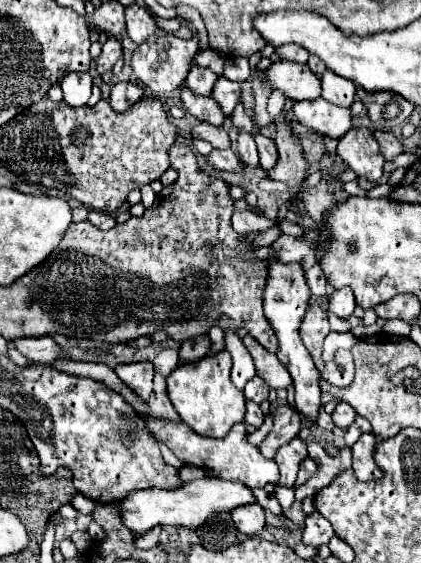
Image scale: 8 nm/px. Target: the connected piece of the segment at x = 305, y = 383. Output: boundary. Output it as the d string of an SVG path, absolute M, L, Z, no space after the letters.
M273 263L269 267L269 277L265 285L265 317L275 329L275 335L279 339L279 361L287 367L287 371L293 377L295 387L295 407L297 411L309 419L311 423L317 423L319 407L321 407L321 389L319 389L319 371L313 365L313 359L309 351L305 349L303 341L299 339L299 323L305 315L305 309L309 305L311 291L303 277L301 263Z

